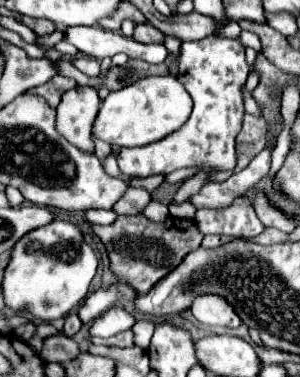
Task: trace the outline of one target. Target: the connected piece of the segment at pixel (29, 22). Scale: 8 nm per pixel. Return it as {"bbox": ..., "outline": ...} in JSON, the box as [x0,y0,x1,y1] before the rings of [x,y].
{"bbox":[20,16,56,36],"outline":[[[20,16],[20,22],[26,24],[28,28],[32,28],[38,36],[44,36],[44,34],[52,34],[56,30],[56,26],[50,22],[50,20],[34,20],[34,18],[26,18],[26,16]]]}

